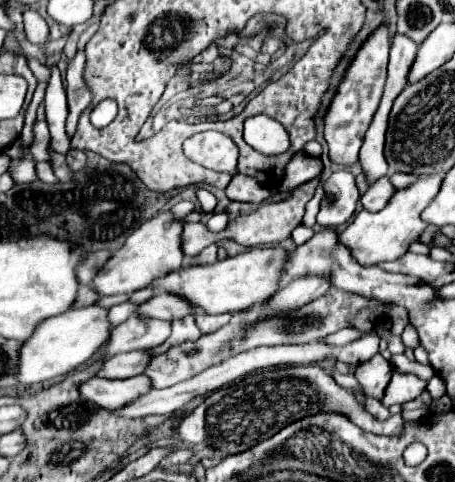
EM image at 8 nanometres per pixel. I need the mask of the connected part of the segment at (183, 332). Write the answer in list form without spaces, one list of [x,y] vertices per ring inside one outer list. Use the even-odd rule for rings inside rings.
[[[193,315],[172,321],[171,336],[161,345],[155,348],[155,354],[166,352],[170,347],[185,341],[195,341],[201,336],[201,332],[195,323]]]

